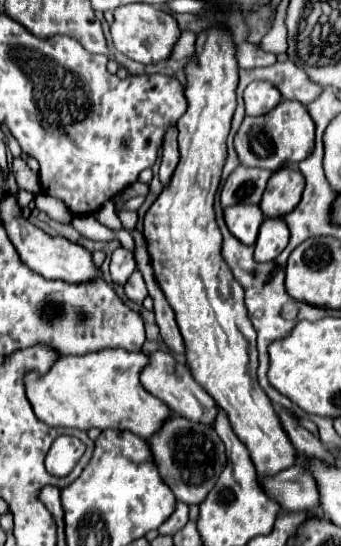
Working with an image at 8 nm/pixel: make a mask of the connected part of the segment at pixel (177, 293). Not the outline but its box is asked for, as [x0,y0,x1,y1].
[144,27,296,475]

